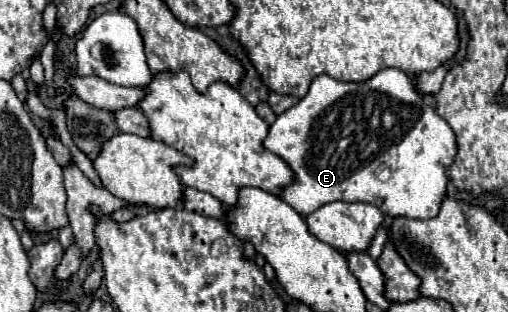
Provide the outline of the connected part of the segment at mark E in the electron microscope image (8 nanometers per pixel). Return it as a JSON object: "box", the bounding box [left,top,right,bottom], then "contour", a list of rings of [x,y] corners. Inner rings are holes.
{"box":[263,68,457,218],"contour":[[[383,68],[381,72],[377,72],[375,76],[371,76],[369,80],[365,82],[339,82],[339,80],[333,80],[331,76],[317,76],[311,86],[309,86],[309,92],[305,98],[301,98],[293,108],[285,110],[283,114],[277,116],[277,120],[269,126],[269,134],[267,138],[263,140],[263,146],[277,154],[279,158],[283,158],[289,168],[293,170],[295,178],[289,186],[285,186],[279,194],[279,198],[283,202],[287,202],[297,214],[301,216],[307,216],[311,212],[315,212],[319,206],[327,204],[327,202],[337,202],[337,200],[343,200],[343,202],[367,202],[367,204],[373,204],[377,206],[385,216],[407,216],[407,218],[433,218],[437,212],[439,212],[439,206],[447,194],[447,184],[449,184],[449,178],[447,178],[447,166],[453,162],[455,158],[455,152],[457,152],[457,146],[455,146],[455,134],[451,130],[451,126],[439,116],[435,114],[435,110],[425,104],[425,100],[415,92],[413,84],[409,82],[409,78],[405,76],[405,72],[401,72],[399,68]]]}

